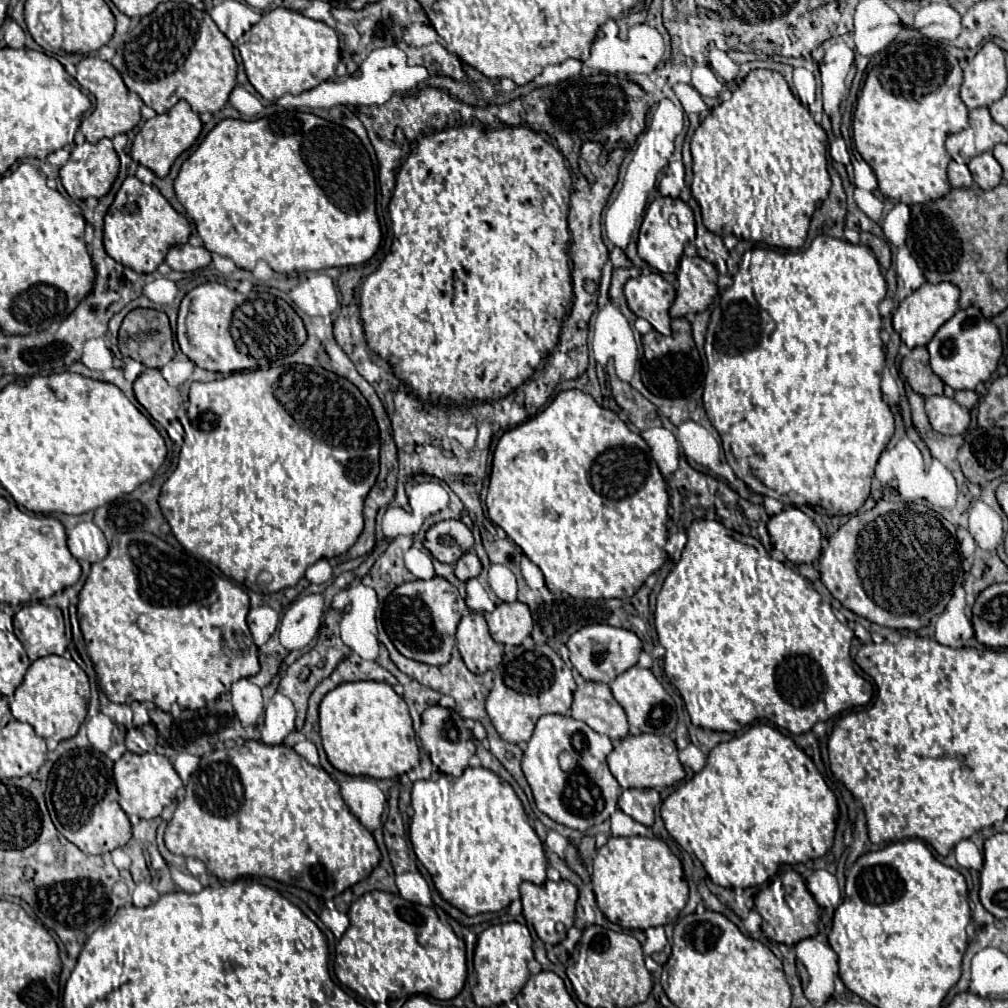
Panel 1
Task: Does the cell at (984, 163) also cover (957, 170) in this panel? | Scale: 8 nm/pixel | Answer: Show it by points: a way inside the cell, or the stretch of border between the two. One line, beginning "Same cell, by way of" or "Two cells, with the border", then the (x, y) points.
Two cells, with the border (968, 164), (968, 168), (971, 171), (972, 181), (974, 182), (974, 185)

